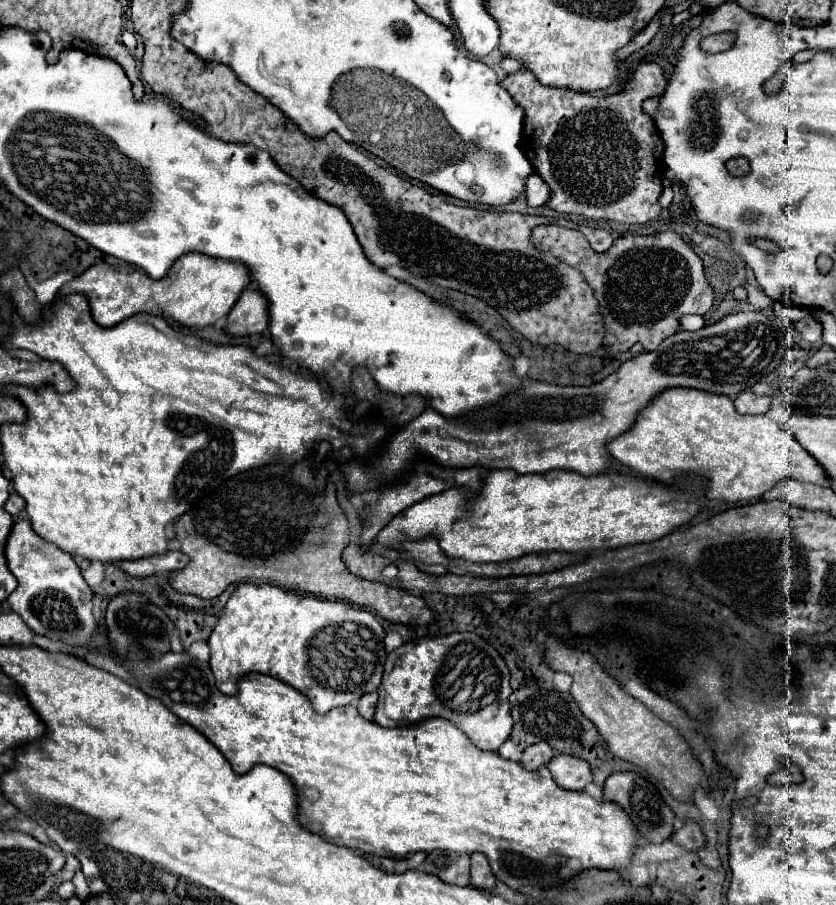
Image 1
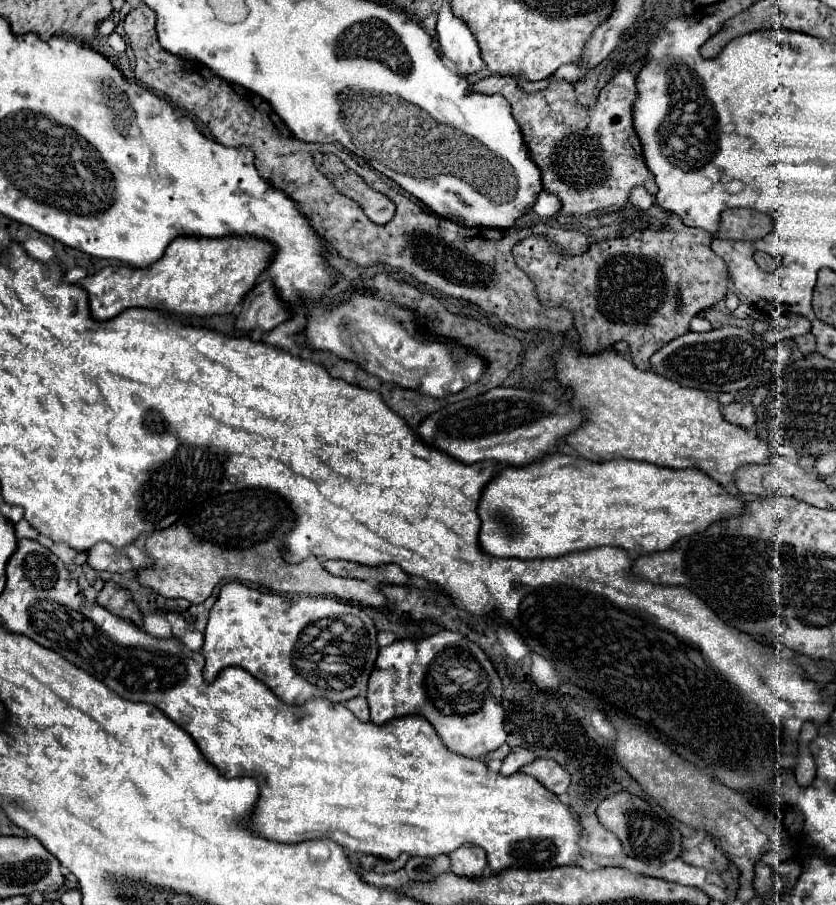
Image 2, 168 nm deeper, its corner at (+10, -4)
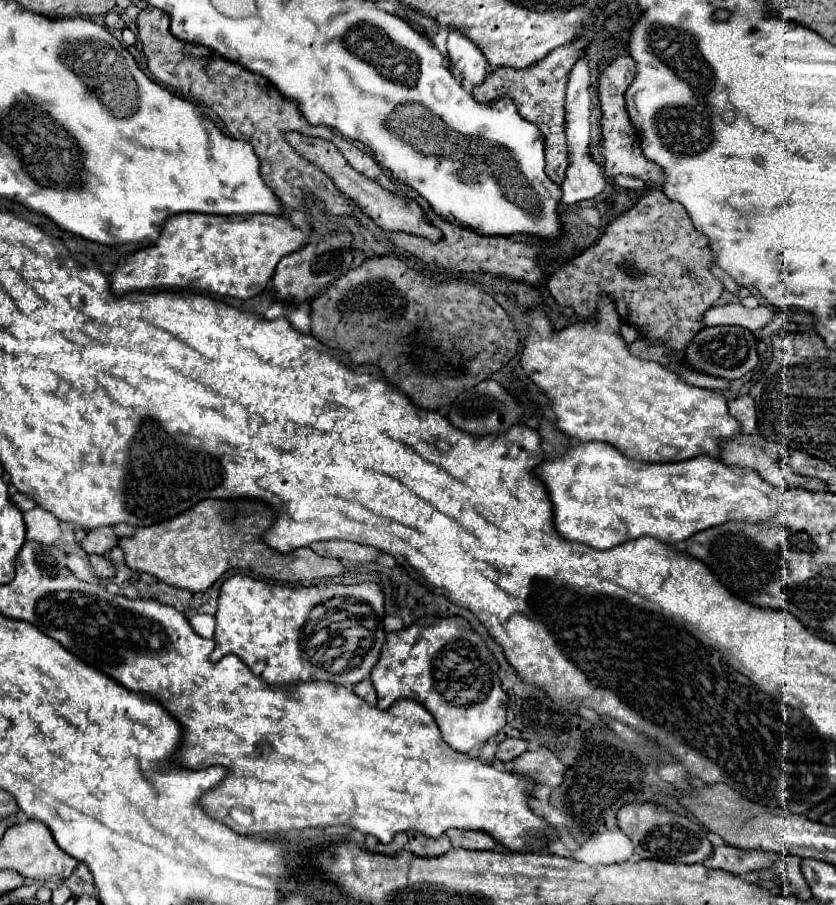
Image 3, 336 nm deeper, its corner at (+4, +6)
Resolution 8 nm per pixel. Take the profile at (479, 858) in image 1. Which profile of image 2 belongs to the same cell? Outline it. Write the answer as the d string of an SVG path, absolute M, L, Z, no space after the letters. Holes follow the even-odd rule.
M463 845L451 855L451 871L459 877L469 877L469 879L481 879L487 867L485 853L479 847L473 845Z

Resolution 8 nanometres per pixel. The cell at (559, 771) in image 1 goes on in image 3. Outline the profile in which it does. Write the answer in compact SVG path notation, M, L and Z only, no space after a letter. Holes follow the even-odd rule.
M545 747L537 751L525 751L513 759L513 771L529 777L535 783L545 783L549 787L557 787L563 783L563 763Z

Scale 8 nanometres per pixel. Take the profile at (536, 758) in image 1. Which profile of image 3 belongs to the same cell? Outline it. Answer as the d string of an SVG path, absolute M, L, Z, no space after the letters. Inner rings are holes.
M505 739L503 743L499 743L495 759L513 761L515 757L519 757L525 751L527 751L527 741L523 741L523 739Z

